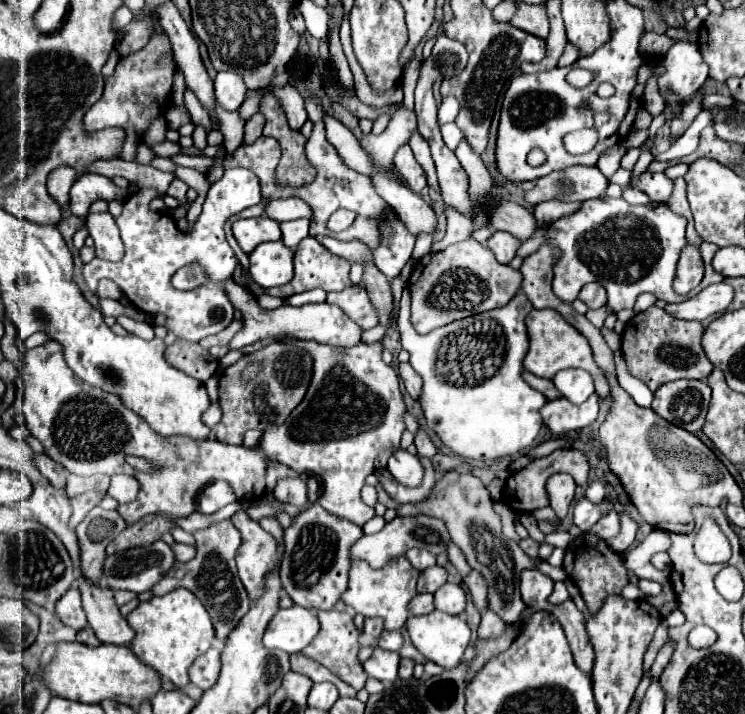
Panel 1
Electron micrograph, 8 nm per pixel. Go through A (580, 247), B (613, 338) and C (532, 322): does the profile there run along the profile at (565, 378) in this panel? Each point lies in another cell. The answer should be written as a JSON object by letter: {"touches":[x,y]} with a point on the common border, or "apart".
{"A":"apart","B":"apart","C":{"touches":[580,368]}}

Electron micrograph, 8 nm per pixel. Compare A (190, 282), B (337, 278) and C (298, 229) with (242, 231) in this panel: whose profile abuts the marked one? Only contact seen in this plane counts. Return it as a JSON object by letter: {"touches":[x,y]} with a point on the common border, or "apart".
{"A":"apart","B":{"touches":[233,233]},"C":{"touches":[280,231]}}

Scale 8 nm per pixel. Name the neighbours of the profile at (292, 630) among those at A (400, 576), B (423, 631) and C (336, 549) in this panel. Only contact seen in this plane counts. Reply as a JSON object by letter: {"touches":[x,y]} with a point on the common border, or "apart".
{"A":"apart","B":"apart","C":{"touches":[305,607]}}

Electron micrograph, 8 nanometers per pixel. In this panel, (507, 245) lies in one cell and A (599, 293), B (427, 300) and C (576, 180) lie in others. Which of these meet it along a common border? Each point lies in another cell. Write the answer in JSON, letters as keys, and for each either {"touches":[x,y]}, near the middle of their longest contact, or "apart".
{"A":"apart","B":{"touches":[495,255]},"C":"apart"}

